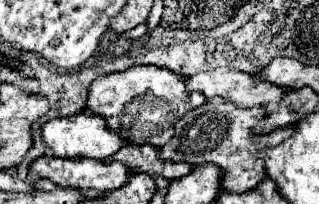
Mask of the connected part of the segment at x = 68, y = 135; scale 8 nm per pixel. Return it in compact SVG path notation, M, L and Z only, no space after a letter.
M78 113L78 115L70 115L70 117L62 117L62 119L52 119L42 127L42 135L44 135L44 143L46 147L52 151L52 155L56 157L88 157L88 159L98 159L98 161L106 161L110 155L114 155L118 149L122 149L124 145L128 145L126 139L122 139L118 133L114 133L112 129L106 127L104 117L98 115L86 115L86 113Z

